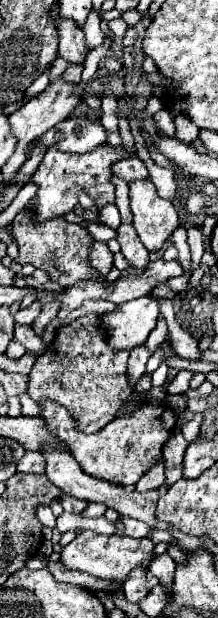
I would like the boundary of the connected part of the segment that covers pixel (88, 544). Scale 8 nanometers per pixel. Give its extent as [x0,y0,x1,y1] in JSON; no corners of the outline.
[60,530,154,582]

